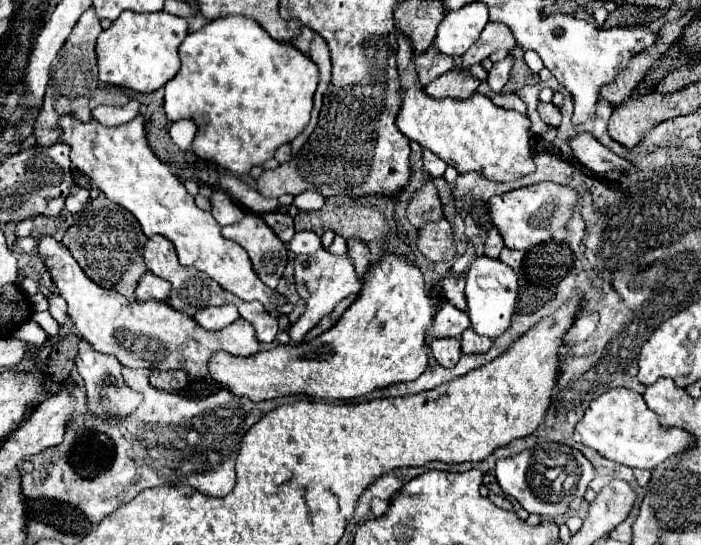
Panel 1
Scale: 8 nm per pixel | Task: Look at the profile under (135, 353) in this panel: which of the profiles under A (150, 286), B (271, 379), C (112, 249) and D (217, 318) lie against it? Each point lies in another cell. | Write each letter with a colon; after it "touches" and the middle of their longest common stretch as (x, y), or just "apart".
A: touches (150, 299)
B: touches (227, 353)
C: touches (91, 279)
D: touches (212, 330)

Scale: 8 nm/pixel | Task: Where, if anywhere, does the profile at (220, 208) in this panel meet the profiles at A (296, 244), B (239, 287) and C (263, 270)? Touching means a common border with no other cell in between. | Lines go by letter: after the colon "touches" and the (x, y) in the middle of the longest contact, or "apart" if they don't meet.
A: apart
B: touches (215, 219)
C: touches (235, 222)

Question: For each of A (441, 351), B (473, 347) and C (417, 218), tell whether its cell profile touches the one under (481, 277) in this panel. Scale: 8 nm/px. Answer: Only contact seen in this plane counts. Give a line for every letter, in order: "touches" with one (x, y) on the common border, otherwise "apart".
A: apart
B: touches (480, 335)
C: apart

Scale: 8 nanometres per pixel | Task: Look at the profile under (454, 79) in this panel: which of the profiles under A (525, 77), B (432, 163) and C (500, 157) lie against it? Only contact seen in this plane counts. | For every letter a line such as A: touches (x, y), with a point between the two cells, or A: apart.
A: apart
B: apart
C: touches (444, 98)

